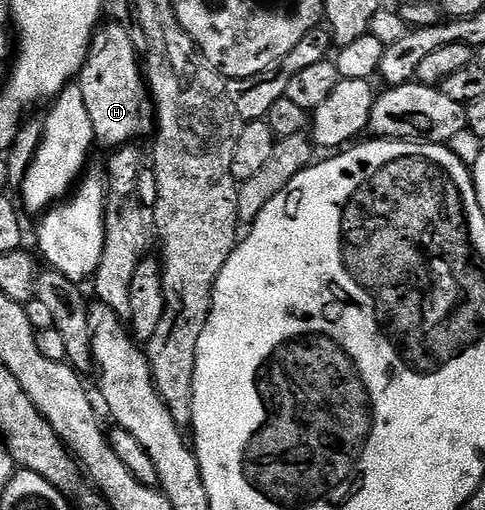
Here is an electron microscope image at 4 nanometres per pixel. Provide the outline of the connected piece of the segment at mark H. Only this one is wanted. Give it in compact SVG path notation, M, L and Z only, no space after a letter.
M103 22L90 41L90 54L76 80L84 93L88 117L92 117L94 138L106 149L133 144L141 135L149 136L156 120L140 59L134 56L134 43L122 27Z

